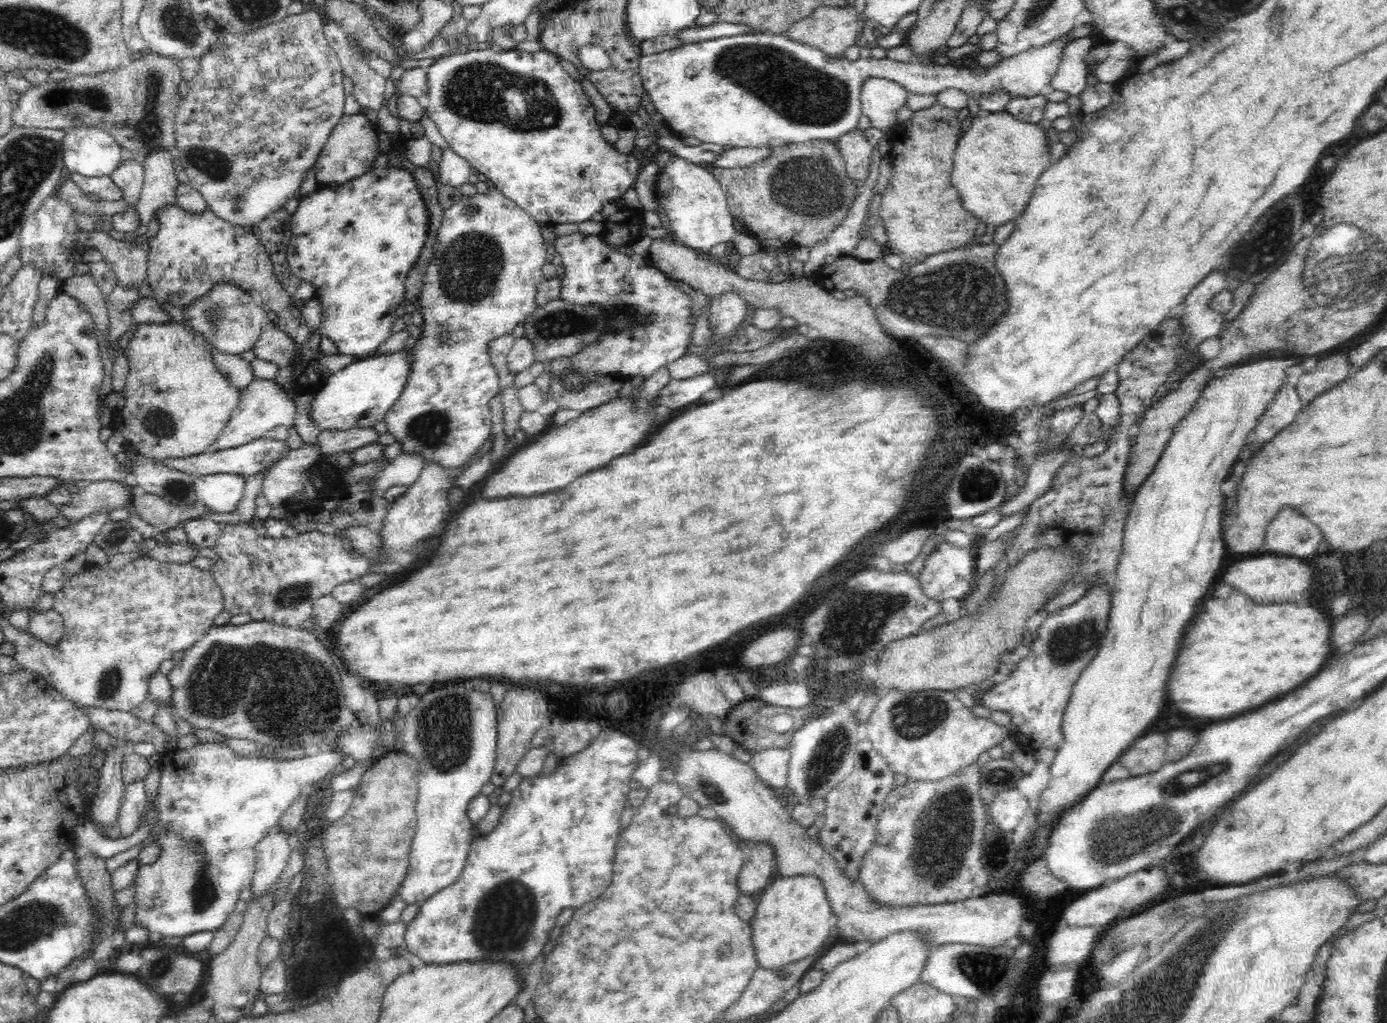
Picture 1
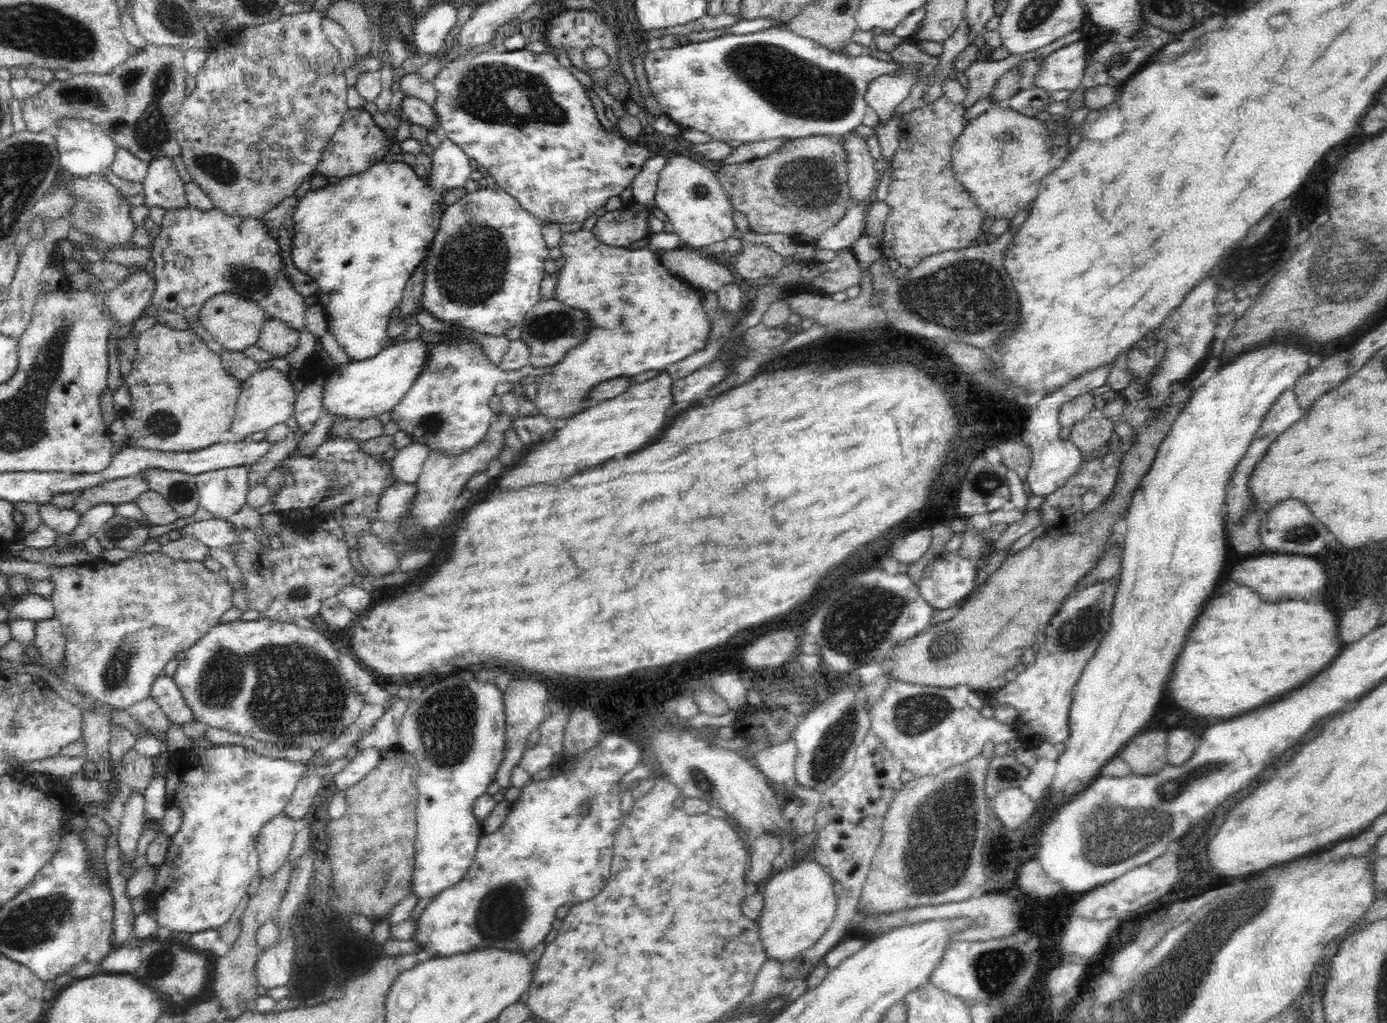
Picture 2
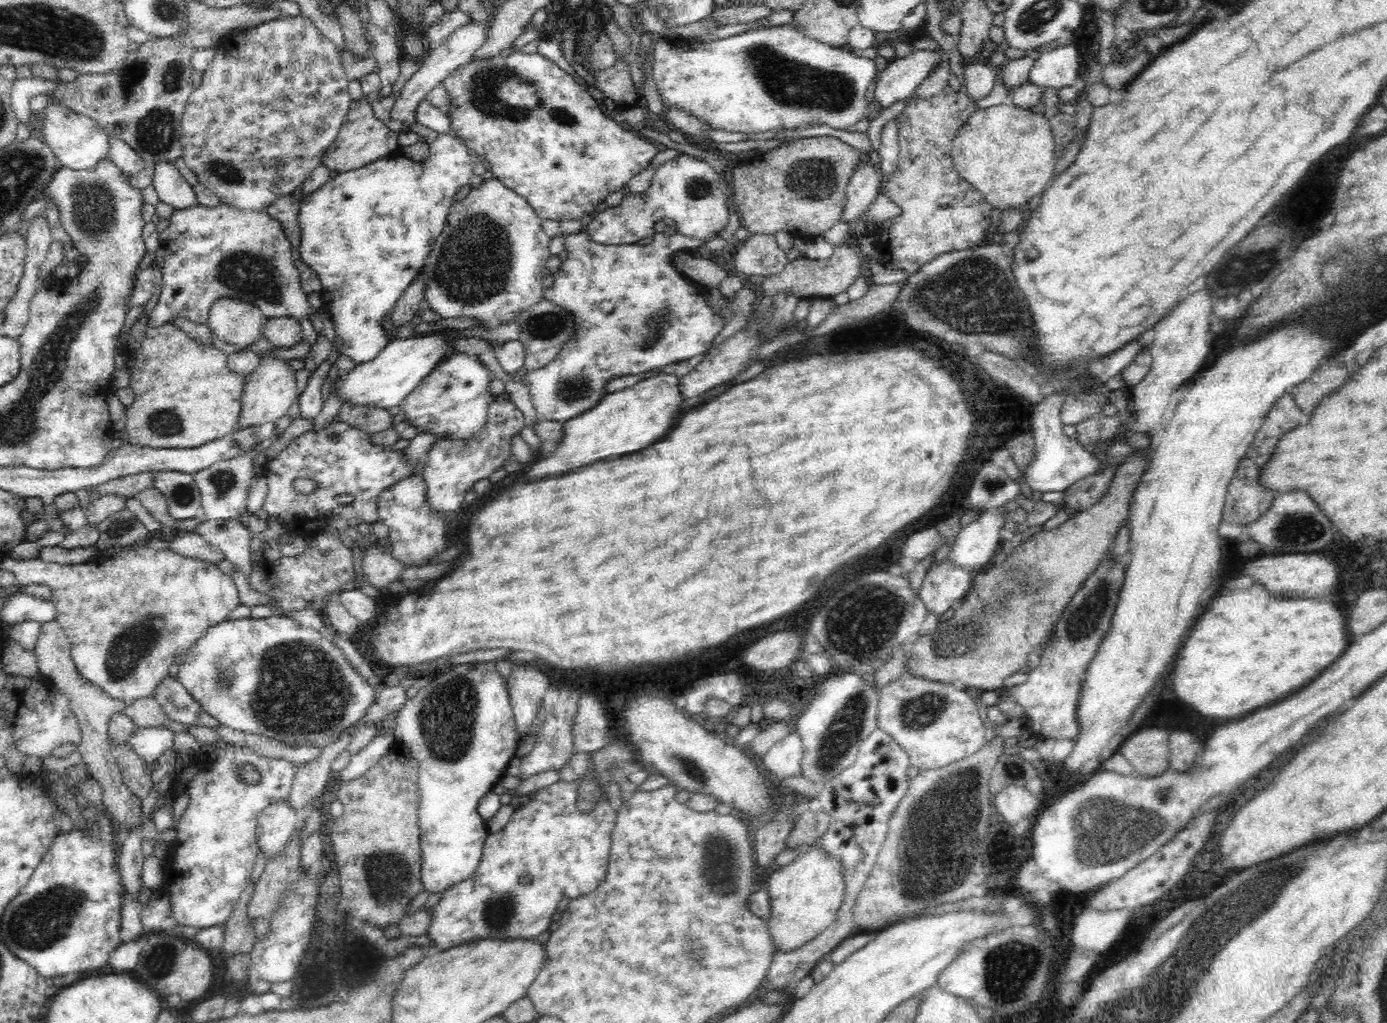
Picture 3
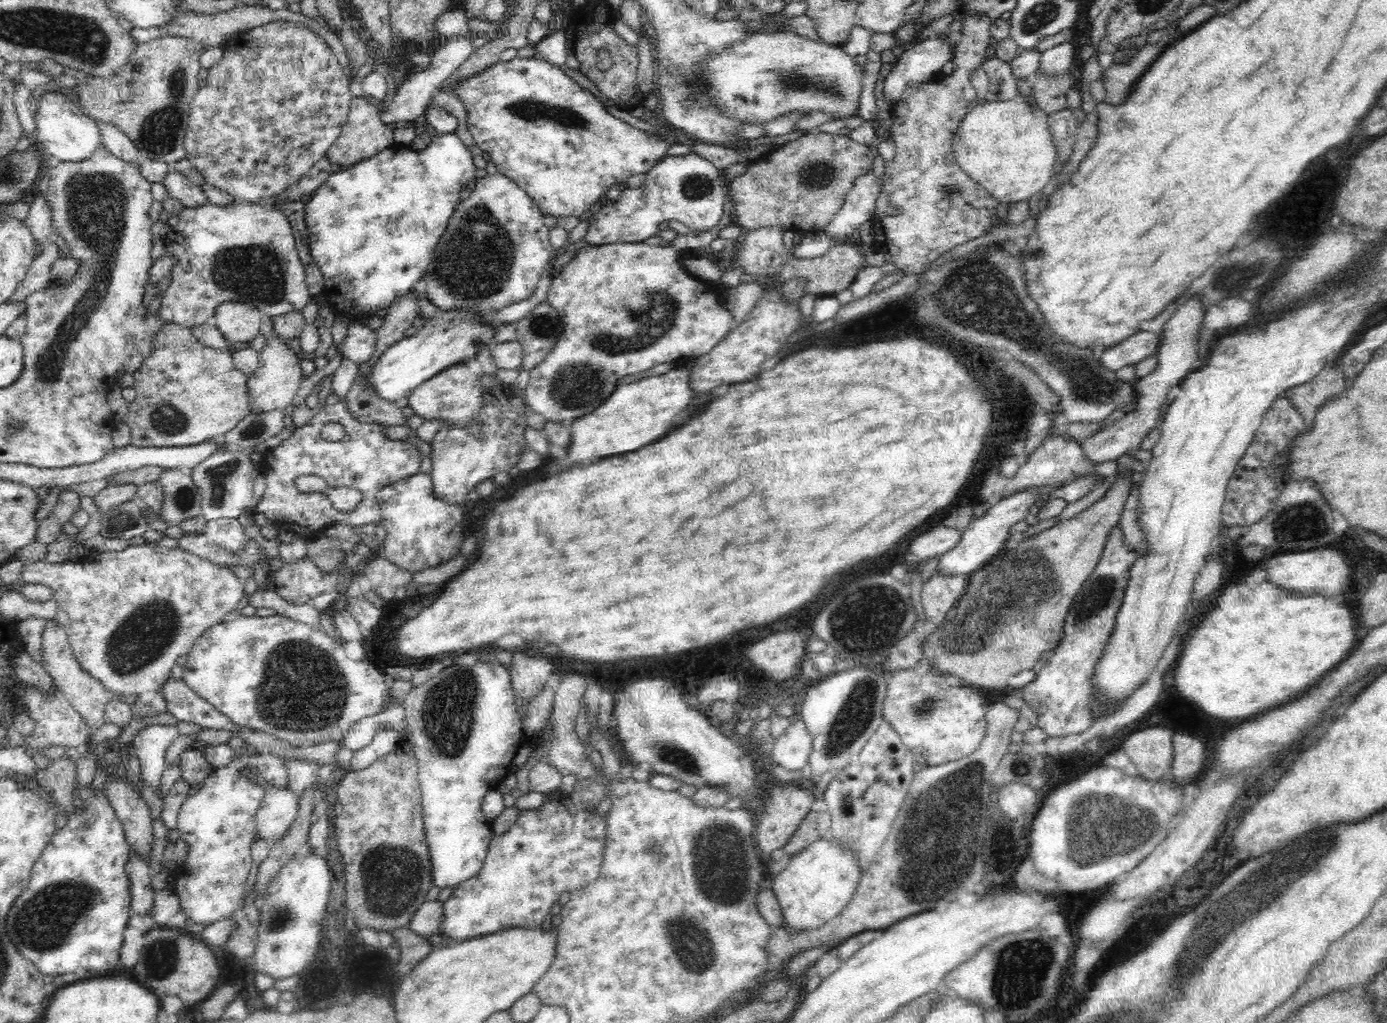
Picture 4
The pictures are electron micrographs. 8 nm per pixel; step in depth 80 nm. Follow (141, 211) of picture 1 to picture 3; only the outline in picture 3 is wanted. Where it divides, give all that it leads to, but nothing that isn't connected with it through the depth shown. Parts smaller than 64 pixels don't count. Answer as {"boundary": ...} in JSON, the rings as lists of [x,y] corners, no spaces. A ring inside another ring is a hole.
{"boundary":[[[158,162],[154,167],[152,186],[158,195],[158,201],[172,208],[190,208],[197,204],[194,189],[181,172],[170,162]]]}

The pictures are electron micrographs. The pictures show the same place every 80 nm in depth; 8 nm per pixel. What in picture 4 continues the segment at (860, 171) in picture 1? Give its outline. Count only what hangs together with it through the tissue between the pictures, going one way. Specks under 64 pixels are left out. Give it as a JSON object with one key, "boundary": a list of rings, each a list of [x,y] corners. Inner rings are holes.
{"boundary":[[[866,171],[856,182],[851,191],[848,191],[844,204],[832,218],[824,233],[835,240],[844,243],[844,236],[850,236],[866,221],[873,221],[875,202],[879,188],[877,178],[872,171]]]}

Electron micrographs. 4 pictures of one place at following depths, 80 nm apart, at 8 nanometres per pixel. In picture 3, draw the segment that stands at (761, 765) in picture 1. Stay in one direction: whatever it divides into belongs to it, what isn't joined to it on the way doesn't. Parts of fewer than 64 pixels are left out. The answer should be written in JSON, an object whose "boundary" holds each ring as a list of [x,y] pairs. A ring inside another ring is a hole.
{"boundary":[[[794,728],[762,755],[762,764],[770,774],[776,774],[778,778],[795,777],[801,772],[802,755],[802,739]]]}

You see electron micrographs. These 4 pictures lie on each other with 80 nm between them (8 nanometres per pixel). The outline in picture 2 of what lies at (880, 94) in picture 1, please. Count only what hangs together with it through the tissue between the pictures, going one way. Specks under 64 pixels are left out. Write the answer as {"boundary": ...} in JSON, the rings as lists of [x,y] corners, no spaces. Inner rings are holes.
{"boundary":[[[919,62],[900,63],[894,74],[882,74],[870,82],[864,94],[865,104],[878,115],[880,127],[890,123],[898,106],[906,100],[922,65]]]}

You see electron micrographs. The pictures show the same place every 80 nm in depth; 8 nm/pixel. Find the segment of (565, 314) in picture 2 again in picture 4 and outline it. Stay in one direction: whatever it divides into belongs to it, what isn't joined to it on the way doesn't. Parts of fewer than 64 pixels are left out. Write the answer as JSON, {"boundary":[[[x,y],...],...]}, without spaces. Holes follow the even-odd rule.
{"boundary":[[[546,300],[536,305],[523,318],[515,322],[517,341],[522,345],[523,356],[519,370],[536,368],[554,348],[562,334],[562,319],[558,311]]]}

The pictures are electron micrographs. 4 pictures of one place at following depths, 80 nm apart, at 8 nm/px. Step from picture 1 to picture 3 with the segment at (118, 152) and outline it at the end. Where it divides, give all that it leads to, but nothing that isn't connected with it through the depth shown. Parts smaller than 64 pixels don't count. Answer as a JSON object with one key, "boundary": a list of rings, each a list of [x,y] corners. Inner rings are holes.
{"boundary":[[[50,100],[42,114],[42,126],[35,131],[50,146],[60,167],[72,170],[94,168],[107,160],[110,151],[108,134],[94,120],[74,113],[62,106],[57,100]]]}

